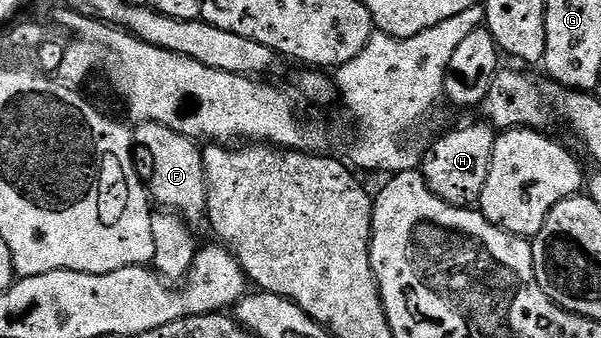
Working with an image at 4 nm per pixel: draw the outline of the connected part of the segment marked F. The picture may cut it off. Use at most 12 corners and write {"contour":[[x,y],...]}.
{"contour":[[140,122],[150,196],[189,225],[208,206],[204,153],[191,136]]}

